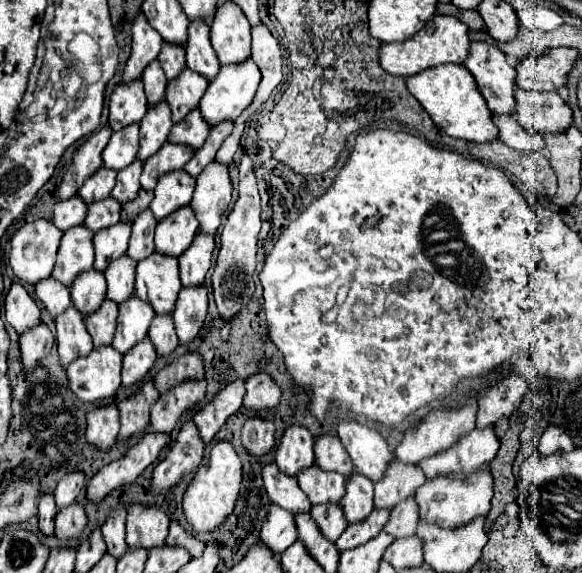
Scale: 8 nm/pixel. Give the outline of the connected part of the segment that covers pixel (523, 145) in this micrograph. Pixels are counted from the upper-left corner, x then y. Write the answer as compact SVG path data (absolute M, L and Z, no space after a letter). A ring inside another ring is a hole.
M493 115L493 123L499 129L499 139L519 151L543 151L543 139L535 133L529 133L527 129L521 129L521 125L513 119L513 115Z

